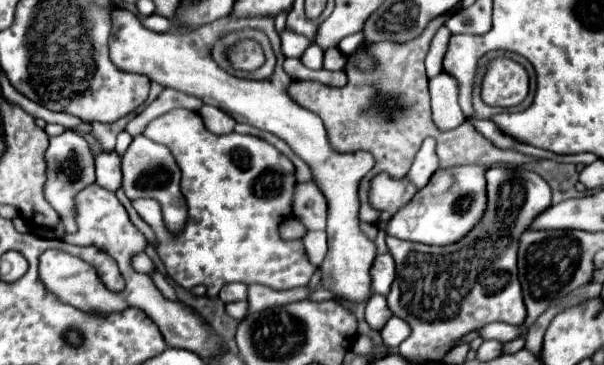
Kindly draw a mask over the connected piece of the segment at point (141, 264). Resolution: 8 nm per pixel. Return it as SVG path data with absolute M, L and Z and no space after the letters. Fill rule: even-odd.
M136 253L136 255L132 257L132 267L134 267L136 271L150 273L150 271L154 269L154 263L152 263L152 259L150 259L146 253Z

